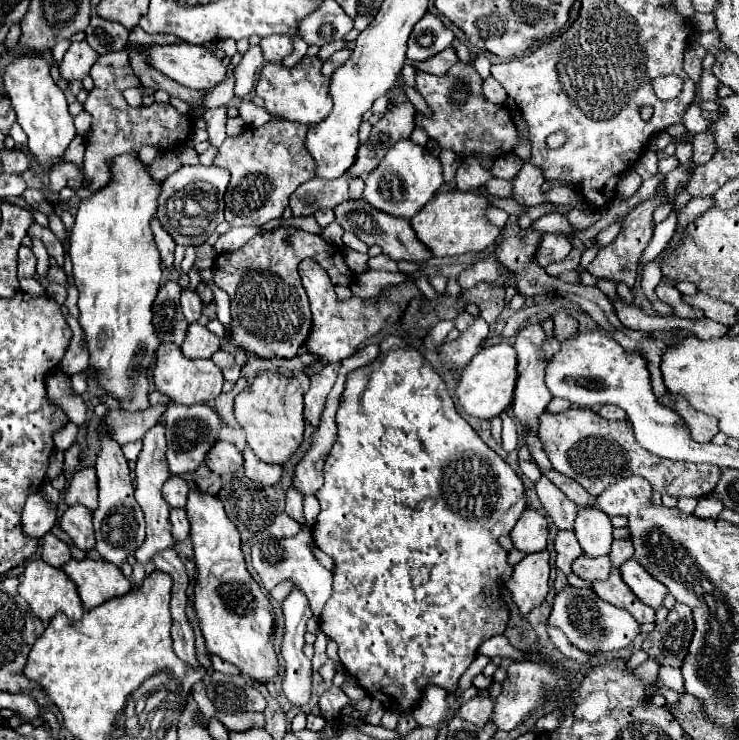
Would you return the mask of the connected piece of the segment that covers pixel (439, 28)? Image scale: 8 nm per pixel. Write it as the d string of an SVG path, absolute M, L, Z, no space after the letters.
M425 13L423 19L413 27L407 43L407 59L411 63L427 61L429 57L451 47L455 35L449 31L437 15Z

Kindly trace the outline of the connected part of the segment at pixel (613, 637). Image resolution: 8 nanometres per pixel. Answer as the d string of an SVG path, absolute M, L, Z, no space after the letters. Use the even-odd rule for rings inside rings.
M565 587L561 593L557 593L549 623L559 627L577 649L591 651L597 655L619 651L639 635L639 623L627 611L603 603L589 589L577 589L577 587Z

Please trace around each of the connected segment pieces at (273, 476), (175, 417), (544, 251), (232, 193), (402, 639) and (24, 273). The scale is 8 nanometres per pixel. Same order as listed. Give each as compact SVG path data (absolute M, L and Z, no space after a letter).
M249 447L243 449L243 471L249 479L255 479L263 485L277 485L281 479L281 465L269 465L261 461Z
M171 403L161 417L163 417L163 425L165 425L167 443L171 443L167 447L169 451L167 451L167 457L165 457L171 475L183 475L183 473L195 471L203 463L207 451L219 439L219 429L223 427L221 419L217 417L217 413L213 411L213 407L209 403L191 405L191 407Z
M543 235L543 241L537 251L537 261L541 267L547 267L549 263L561 261L571 251L571 243L563 235Z
M269 121L261 127L247 127L237 137L227 137L213 161L231 173L225 193L225 221L231 227L265 225L283 215L291 193L305 181L315 177L315 161L305 149L309 127L295 121Z
M393 335L387 337L381 343L381 355L373 365L367 365L347 375L347 385L337 411L337 443L329 451L323 467L325 483L317 491L321 511L317 523L313 525L315 545L335 561L333 593L319 617L319 627L329 639L337 643L337 653L347 673L355 677L373 699L381 701L385 709L397 713L413 709L421 699L425 685L433 683L447 689L447 693L453 693L457 687L457 679L475 659L479 645L489 637L505 633L509 621L509 607L503 601L503 587L513 575L513 567L507 563L507 551L499 545L499 537L511 533L513 525L527 507L523 481L509 467L509 463L501 455L497 455L487 443L483 443L481 437L473 431L473 427L457 413L441 375L429 365L427 359L423 359L419 351L393 351L401 347L405 347L403 339Z
M19 247L19 277L31 277L35 273L35 255L29 247Z

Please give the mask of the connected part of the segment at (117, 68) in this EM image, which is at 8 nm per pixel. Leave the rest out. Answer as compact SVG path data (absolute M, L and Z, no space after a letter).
M113 51L107 55L101 55L99 61L91 67L89 73L95 81L95 87L91 89L85 111L93 115L93 133L85 143L85 157L83 157L83 171L87 177L87 189L99 191L101 185L107 185L109 181L109 163L113 157L137 151L143 145L153 145L157 149L169 149L179 147L189 139L189 133L193 129L193 121L189 115L179 113L175 107L165 103L153 103L149 107L129 107L123 99L121 91L127 87L137 87L139 79L135 77L131 65L129 65L129 51Z

